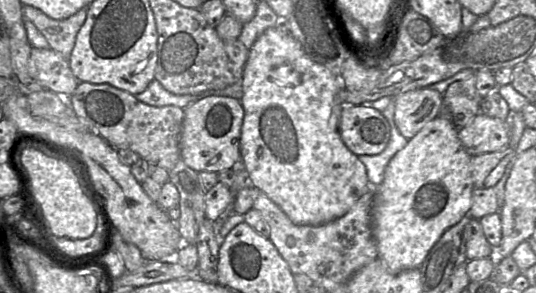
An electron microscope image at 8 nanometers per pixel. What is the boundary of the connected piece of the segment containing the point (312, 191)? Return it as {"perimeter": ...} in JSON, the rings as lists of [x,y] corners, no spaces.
{"perimeter":[[[282,21],[277,26],[268,28],[256,39],[249,49],[241,84],[242,98],[240,102],[244,109],[244,120],[240,136],[240,153],[241,161],[248,175],[248,181],[257,191],[265,193],[277,204],[294,224],[318,226],[334,221],[344,216],[365,193],[373,191],[374,195],[375,186],[368,180],[365,165],[359,160],[356,154],[347,148],[340,135],[339,123],[343,109],[340,101],[340,89],[342,88],[340,77],[336,77],[325,66],[311,60],[304,52],[300,43],[284,28]]]}

